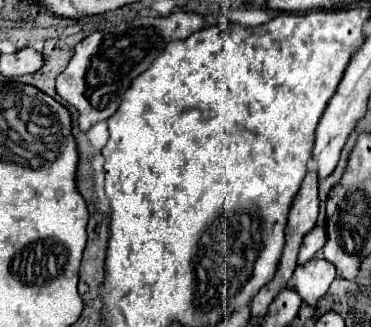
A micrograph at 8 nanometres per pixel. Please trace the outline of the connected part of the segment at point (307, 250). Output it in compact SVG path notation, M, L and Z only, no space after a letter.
M321 226L313 228L313 232L309 232L309 236L305 236L305 242L301 244L301 252L299 252L299 264L307 264L309 260L321 256L323 248L325 248L327 236L325 230Z

